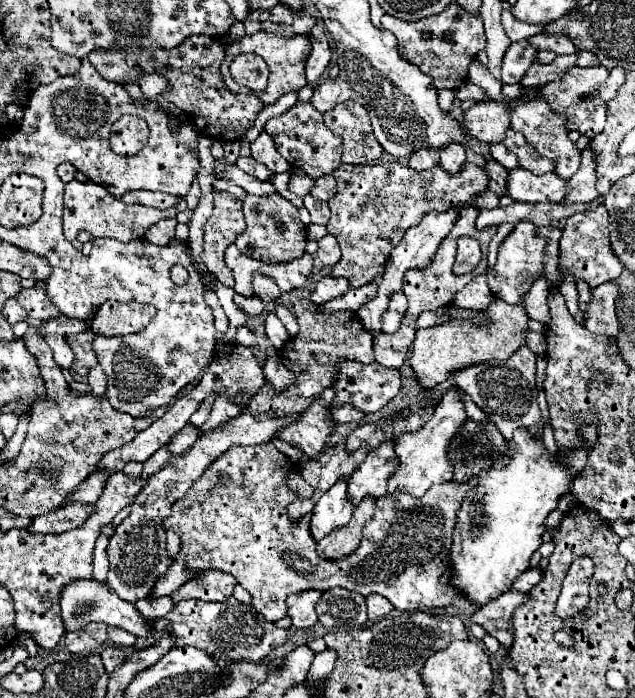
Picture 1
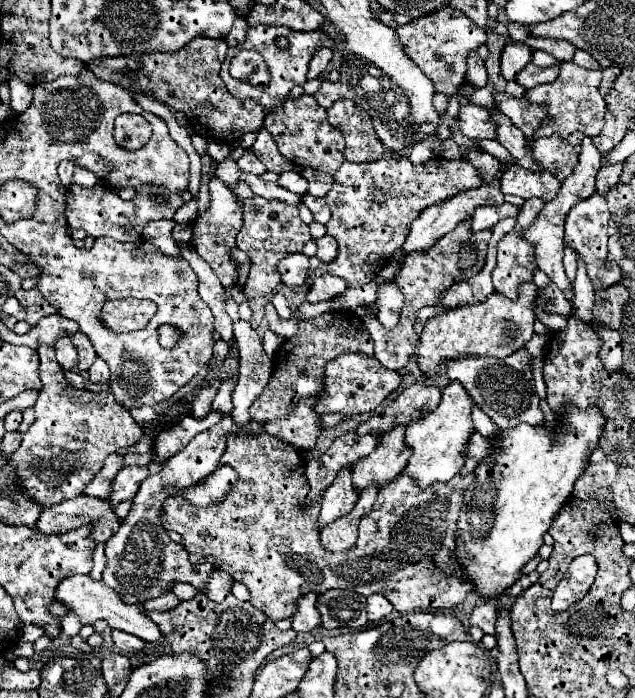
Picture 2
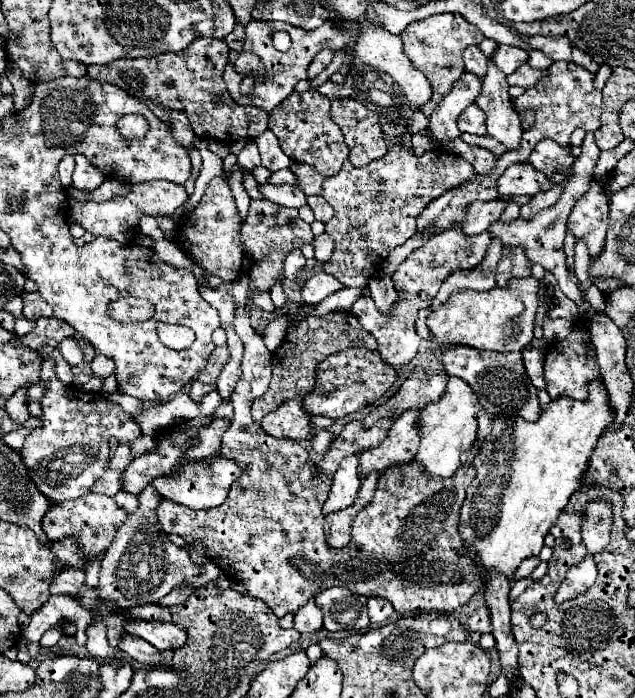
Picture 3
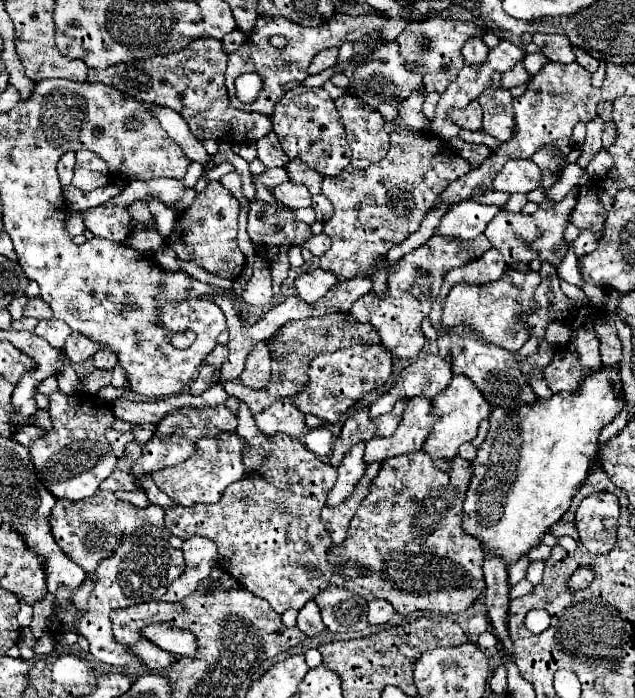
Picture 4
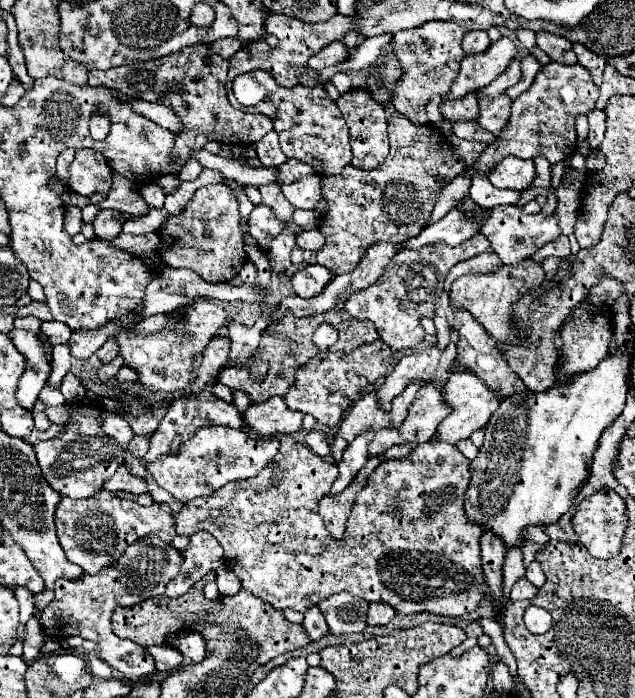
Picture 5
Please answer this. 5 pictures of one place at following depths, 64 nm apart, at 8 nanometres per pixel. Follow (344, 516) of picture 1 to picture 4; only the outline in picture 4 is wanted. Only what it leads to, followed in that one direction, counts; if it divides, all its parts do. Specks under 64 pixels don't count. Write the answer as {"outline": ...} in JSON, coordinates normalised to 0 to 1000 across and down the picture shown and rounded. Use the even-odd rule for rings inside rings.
{"outline":[[[564,633],[561,639],[554,639],[554,648],[548,648],[542,653],[542,659],[532,668],[532,688],[526,693],[526,699],[517,708],[513,722],[517,725],[529,725],[535,722],[542,713],[548,713],[554,708],[554,699],[561,696],[561,688],[567,688],[567,682],[573,679],[576,662],[573,662],[573,633]]]}

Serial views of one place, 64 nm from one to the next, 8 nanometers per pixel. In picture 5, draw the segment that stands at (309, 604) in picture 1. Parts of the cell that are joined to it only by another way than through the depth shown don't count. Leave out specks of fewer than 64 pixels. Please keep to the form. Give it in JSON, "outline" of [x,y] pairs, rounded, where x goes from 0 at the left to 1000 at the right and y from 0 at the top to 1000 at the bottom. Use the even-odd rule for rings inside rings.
{"outline":[[[501,868],[498,871],[488,871],[479,880],[476,897],[482,900],[482,905],[485,905],[485,911],[491,917],[504,917],[504,914],[510,914],[517,908],[517,894],[513,894],[513,888],[510,888],[510,883],[507,883],[507,877],[504,877]]]}

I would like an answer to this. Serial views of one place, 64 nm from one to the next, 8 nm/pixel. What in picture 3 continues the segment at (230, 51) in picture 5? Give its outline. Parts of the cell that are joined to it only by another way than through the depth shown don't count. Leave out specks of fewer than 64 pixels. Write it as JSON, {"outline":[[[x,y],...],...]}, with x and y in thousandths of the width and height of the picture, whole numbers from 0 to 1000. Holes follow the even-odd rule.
{"outline":[[[372,34],[372,40],[353,54],[353,60],[359,63],[362,72],[378,74],[381,72],[381,63],[384,63],[384,37],[381,34]]]}

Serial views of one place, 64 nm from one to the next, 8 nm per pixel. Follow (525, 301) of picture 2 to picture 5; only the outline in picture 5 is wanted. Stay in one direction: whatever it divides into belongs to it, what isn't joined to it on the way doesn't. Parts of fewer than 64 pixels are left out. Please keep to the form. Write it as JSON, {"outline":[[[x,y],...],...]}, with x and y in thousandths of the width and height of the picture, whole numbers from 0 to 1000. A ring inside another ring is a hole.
{"outline":[[[828,370],[816,378],[791,378],[769,393],[724,395],[709,413],[709,430],[712,436],[734,441],[784,490],[813,490],[813,473],[806,470],[806,436],[850,404],[857,404],[854,375]]]}

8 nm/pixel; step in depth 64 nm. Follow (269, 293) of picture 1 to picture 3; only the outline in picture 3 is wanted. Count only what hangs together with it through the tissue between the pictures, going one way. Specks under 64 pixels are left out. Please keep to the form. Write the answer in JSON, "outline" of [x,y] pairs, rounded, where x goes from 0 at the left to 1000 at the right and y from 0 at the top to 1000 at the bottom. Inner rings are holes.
{"outline":[[[397,287],[394,289],[394,301],[391,301],[391,309],[381,321],[378,335],[381,335],[378,341],[381,341],[384,352],[394,358],[394,367],[397,367],[391,424],[406,415],[422,415],[435,404],[435,398],[441,395],[444,375],[447,375],[450,364],[460,355],[476,355],[479,350],[491,350],[491,344],[494,344],[488,321],[482,321],[469,312],[466,298],[447,298],[447,295],[431,292],[425,287]]]}

